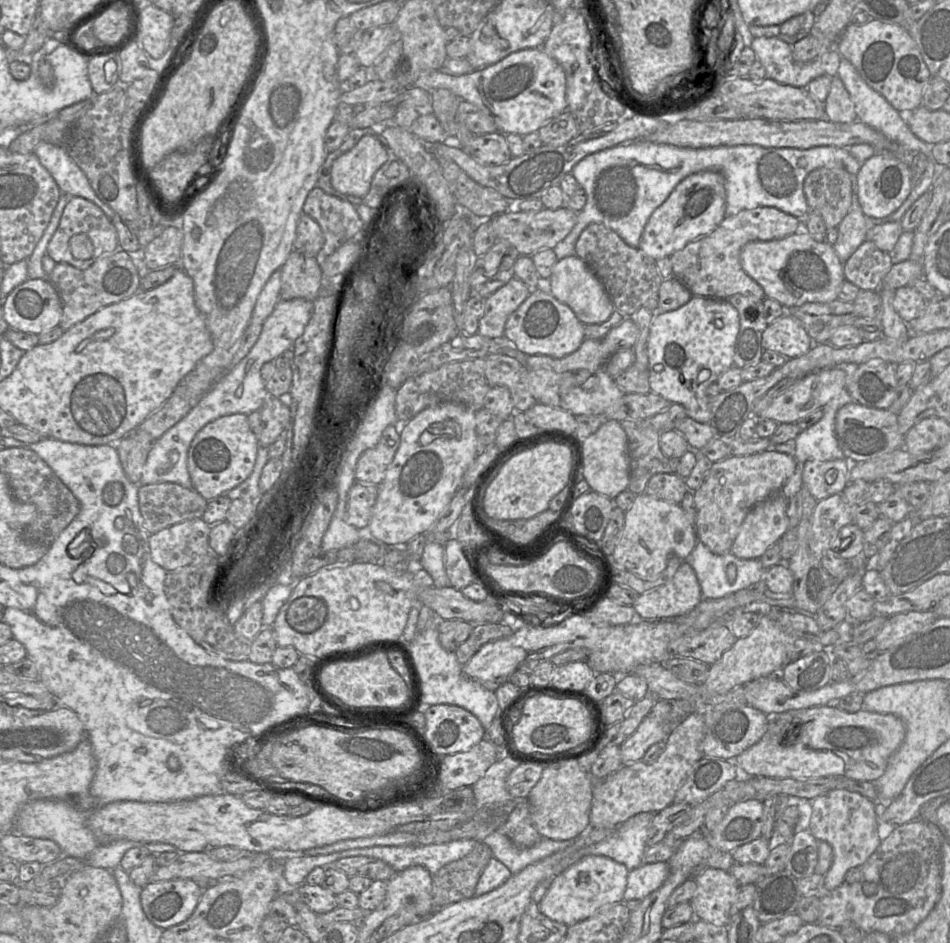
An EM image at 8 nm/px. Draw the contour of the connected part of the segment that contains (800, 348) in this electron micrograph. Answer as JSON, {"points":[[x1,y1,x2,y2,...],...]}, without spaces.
{"points":[[786,313,769,323,762,334,764,350,775,351,788,358,805,354,813,345,800,322]]}

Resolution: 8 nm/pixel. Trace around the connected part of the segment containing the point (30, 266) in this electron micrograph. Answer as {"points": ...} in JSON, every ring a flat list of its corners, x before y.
{"points":[[61,193,60,199,51,216,48,226,46,227,40,241,36,245,32,255,27,258,28,279,48,279,48,275,42,267,42,258,47,255,46,250,49,241,55,233,65,206,71,195]]}

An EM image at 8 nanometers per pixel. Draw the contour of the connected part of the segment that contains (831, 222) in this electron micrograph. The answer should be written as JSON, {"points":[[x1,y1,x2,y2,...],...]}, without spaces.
{"points":[[842,167,811,171,803,185,810,212,817,212,827,228,837,228,852,203,851,175]]}

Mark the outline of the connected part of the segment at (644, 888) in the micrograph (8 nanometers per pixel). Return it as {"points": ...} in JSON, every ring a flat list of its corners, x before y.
{"points":[[667,862,642,864,629,870,624,901,642,900,657,890,668,878,669,871]]}

